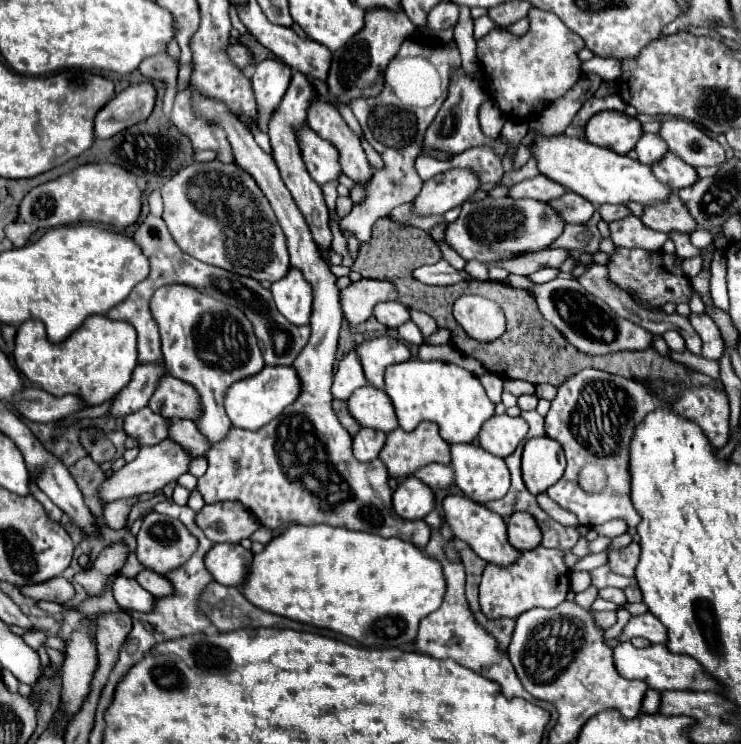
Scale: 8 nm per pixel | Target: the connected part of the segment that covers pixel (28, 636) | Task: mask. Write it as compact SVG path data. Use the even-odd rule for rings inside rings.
M35 631L25 633L22 637L24 638L26 644L31 645L31 648L34 648L34 650L38 651L48 636L45 632Z

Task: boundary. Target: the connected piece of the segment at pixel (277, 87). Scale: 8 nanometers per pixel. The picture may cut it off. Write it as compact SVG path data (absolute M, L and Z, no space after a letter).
M278 58L262 60L252 74L252 88L260 108L260 130L268 130L268 120L276 106L280 104L288 84L290 84L292 68Z

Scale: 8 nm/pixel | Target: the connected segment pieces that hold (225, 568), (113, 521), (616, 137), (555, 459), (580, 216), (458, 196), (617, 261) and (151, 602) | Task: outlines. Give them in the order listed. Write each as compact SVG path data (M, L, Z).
M216 544L206 556L206 568L224 586L242 586L254 552L240 544Z
M138 496L136 498L120 498L120 500L114 500L110 502L106 508L104 508L104 516L106 516L106 526L114 528L114 530L120 530L126 526L128 522L128 514L132 510L132 506L138 502Z
M598 112L588 120L584 130L588 142L618 154L628 154L644 134L638 118L624 112Z
M532 438L522 452L522 478L530 494L542 494L556 484L566 468L562 446L548 438Z
M566 192L564 196L552 200L550 204L564 216L564 220L568 224L584 224L592 218L592 214L596 210L588 200L584 200L582 196L574 194L574 192Z
M470 168L446 170L426 180L420 194L414 198L414 208L418 214L444 214L470 200L480 184L480 176L470 172Z
M616 248L616 254L610 256L608 264L610 280L616 284L622 284L624 290L634 292L638 298L646 300L650 306L658 308L664 306L666 302L688 302L690 296L690 282L684 276L680 268L674 266L674 256L666 254L664 250L660 252L644 252L644 250L620 250Z
M118 576L114 582L114 598L122 608L128 610L138 610L138 612L152 612L156 606L156 598L148 594L136 580Z

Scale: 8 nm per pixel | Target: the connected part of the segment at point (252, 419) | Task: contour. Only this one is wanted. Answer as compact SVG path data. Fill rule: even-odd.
M266 366L256 376L232 384L232 388L228 388L228 398L224 398L224 408L236 428L256 430L280 416L288 404L294 404L300 396L300 388L300 376L294 366Z

